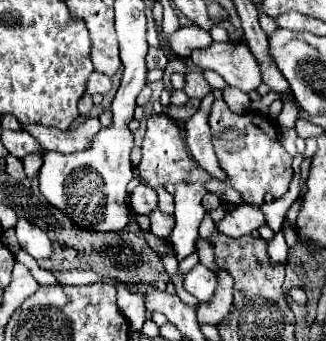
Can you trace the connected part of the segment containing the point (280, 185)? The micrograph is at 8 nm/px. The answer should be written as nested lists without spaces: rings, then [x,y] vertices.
[[[215,99],[209,113],[209,127],[213,133],[213,147],[219,167],[227,175],[225,183],[239,191],[245,203],[261,205],[265,193],[271,193],[275,199],[287,193],[293,177],[293,157],[283,149],[275,121],[269,121],[257,113],[235,115],[223,99]]]

